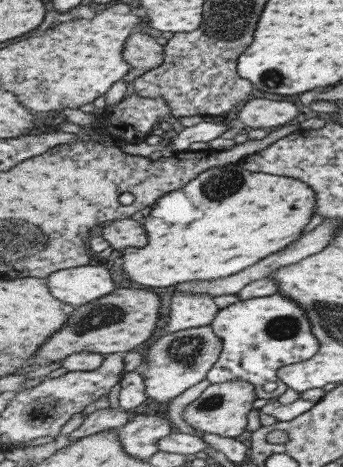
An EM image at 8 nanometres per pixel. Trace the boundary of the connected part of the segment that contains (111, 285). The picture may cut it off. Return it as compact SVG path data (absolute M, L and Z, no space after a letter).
M100 262L60 270L51 274L48 280L52 284L52 292L56 292L60 300L74 306L90 304L112 294L118 288L112 272Z

